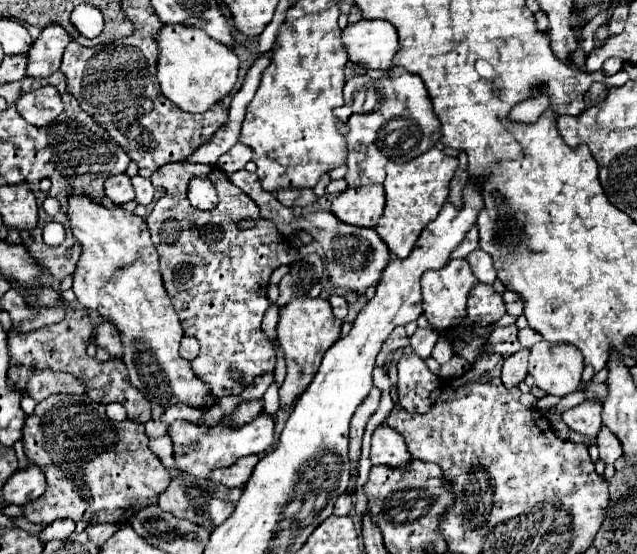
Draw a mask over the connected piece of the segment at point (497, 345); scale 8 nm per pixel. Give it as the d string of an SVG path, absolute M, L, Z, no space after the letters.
M512 324L512 326L506 326L506 328L492 330L492 334L486 340L486 346L482 346L482 354L496 352L496 354L502 354L506 358L506 356L514 354L518 348L520 348L518 328Z

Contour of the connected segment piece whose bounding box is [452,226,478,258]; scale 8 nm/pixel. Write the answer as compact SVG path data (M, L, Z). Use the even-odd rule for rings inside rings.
M474 226L468 234L466 234L466 238L462 240L462 244L452 252L452 258L466 258L472 250L476 250L478 248L478 228Z

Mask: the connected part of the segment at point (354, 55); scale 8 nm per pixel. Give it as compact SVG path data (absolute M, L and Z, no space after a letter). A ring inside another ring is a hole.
M360 20L356 24L348 24L348 28L342 32L342 42L348 50L348 58L366 68L390 70L392 58L398 52L398 34L394 26L386 20Z

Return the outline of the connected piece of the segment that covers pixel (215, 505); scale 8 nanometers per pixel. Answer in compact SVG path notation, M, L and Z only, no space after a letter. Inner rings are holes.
M210 500L208 512L210 512L210 520L212 520L212 528L222 524L222 520L226 520L234 510L234 504L230 504L228 500Z

